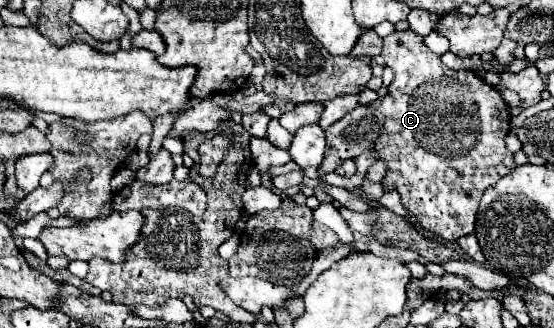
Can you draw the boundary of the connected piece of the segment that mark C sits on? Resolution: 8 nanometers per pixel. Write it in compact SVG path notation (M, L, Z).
M409 29L393 31L383 37L383 59L385 65L393 69L395 79L391 81L387 95L373 103L373 107L385 117L379 139L373 143L375 157L387 163L387 173L381 185L385 193L397 191L401 195L403 207L423 229L445 241L457 241L459 237L473 233L475 213L483 191L515 169L513 153L505 147L505 137L511 131L509 107L499 91L481 81L473 71L455 71L443 65L439 55L427 49L423 37Z

